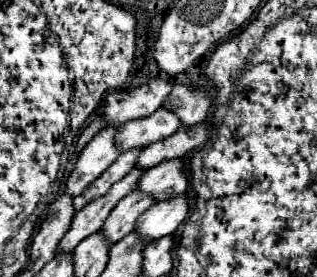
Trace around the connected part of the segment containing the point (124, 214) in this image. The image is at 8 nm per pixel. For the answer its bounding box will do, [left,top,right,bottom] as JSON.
[101,190,153,244]

